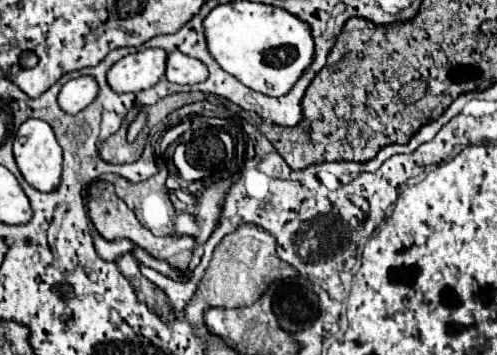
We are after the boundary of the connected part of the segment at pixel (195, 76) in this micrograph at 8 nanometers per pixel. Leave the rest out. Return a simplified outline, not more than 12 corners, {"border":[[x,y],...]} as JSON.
{"border":[[168,54],[166,78],[174,84],[198,84],[208,68],[196,58]]}

